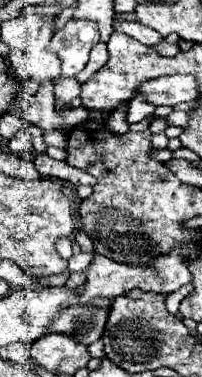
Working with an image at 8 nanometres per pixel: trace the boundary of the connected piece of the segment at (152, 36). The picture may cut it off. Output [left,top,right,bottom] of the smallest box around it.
[113,21,163,45]

